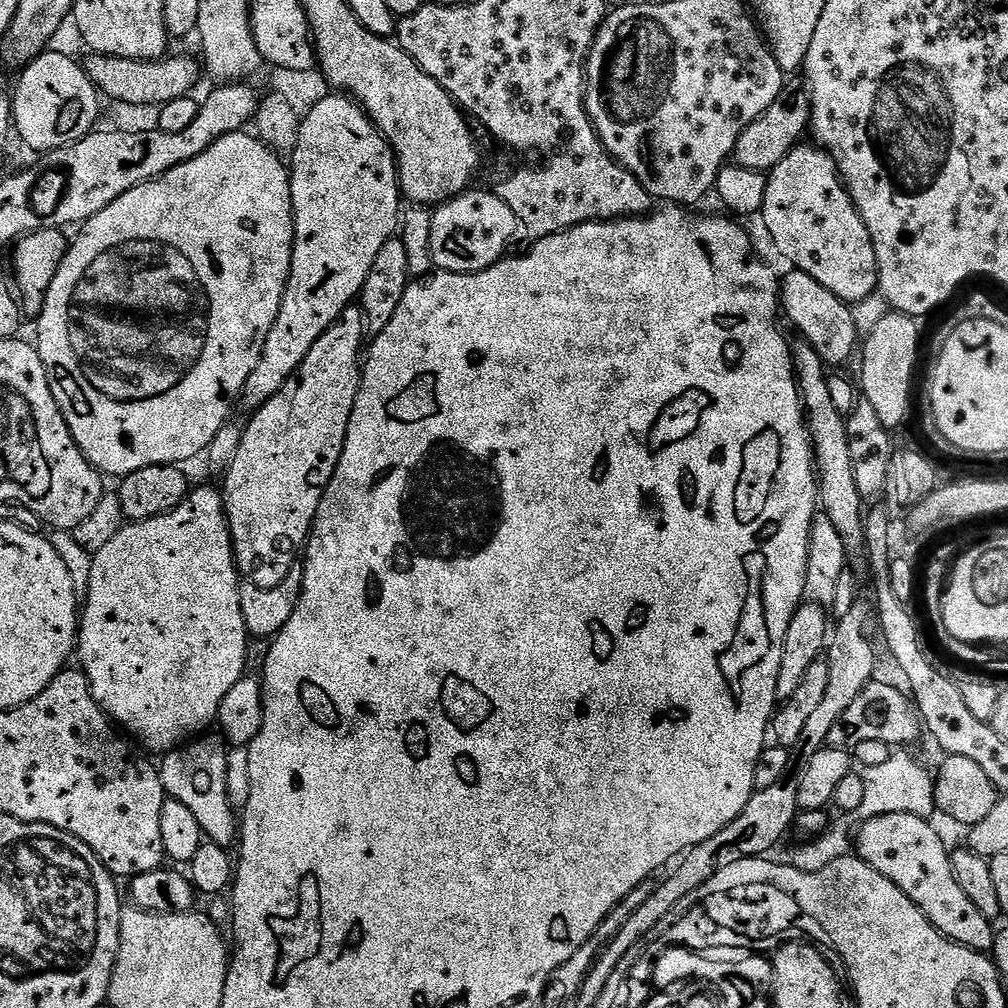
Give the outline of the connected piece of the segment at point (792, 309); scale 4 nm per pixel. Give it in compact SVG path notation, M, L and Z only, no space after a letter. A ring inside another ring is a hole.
M792 270L789 273L789 276L785 275L782 280L782 312L786 320L788 316L789 322L804 335L801 337L821 356L825 365L844 364L852 355L855 357L858 352L858 335L854 324L854 314L848 301L838 298L838 294L830 294L830 290L826 290L822 282L814 282L810 274L799 270Z

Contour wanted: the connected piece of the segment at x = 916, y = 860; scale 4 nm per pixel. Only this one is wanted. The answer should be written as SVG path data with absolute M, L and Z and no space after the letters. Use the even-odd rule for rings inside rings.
M908 813L875 816L873 820L863 821L859 825L854 836L854 848L861 860L866 861L870 868L878 870L878 874L890 878L890 882L894 882L894 886L898 886L898 890L902 890L902 894L906 894L906 898L910 898L910 902L917 904L922 910L922 914L926 914L928 921L946 939L952 940L956 944L965 944L975 952L991 953L996 946L993 921L988 920L986 914L981 914L978 906L974 906L974 902L970 902L970 898L966 898L966 894L962 894L962 886L958 886L958 882L954 882L950 848L944 845L943 838L936 833L936 828L932 824L934 823L927 819Z

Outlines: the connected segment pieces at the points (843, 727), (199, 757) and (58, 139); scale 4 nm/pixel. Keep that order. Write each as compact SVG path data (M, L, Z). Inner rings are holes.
M879 682L867 684L862 690L862 694L858 694L858 698L847 708L846 714L842 714L842 718L838 718L834 730L830 730L830 738L827 743L833 748L845 750L855 750L858 742L886 742L890 746L908 746L904 744L914 743L919 738L920 732L922 736L920 713L916 711L915 703L903 691L901 692L892 684L879 684Z
M201 734L171 752L163 753L158 771L165 793L171 799L182 802L198 818L205 837L211 843L231 849L238 840L238 816L232 813L232 800L228 797L229 745L223 735Z
M45 50L25 64L19 73L16 92L11 93L15 135L36 154L65 148L97 127L101 93L84 70L83 63L64 52Z

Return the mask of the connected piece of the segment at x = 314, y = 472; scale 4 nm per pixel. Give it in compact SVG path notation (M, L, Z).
M363 307L342 310L336 323L322 334L322 338L318 338L318 342L314 342L310 354L302 358L302 366L294 370L290 382L286 382L286 386L282 386L282 390L278 390L278 394L274 394L274 398L267 400L257 412L251 413L249 420L252 421L246 424L242 434L242 446L238 446L238 454L234 454L227 472L223 473L224 515L228 517L236 566L245 577L252 576L253 585L272 588L282 582L305 551L312 523L316 521L318 506L324 497L323 488L330 482L342 458L350 414L360 389L364 336L366 317Z

